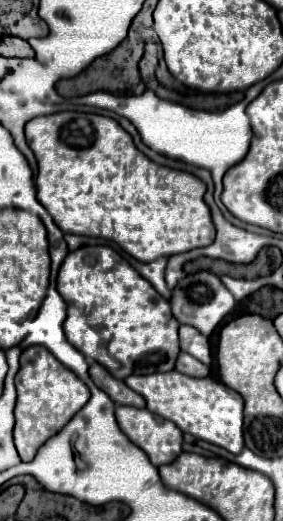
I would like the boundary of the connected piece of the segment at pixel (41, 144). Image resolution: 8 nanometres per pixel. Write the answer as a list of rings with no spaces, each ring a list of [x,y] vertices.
[[[82,112],[38,116],[26,124],[26,140],[38,160],[38,200],[62,232],[112,240],[140,262],[168,258],[214,242],[214,224],[204,202],[206,184],[189,172],[158,166],[146,158],[116,120]]]

